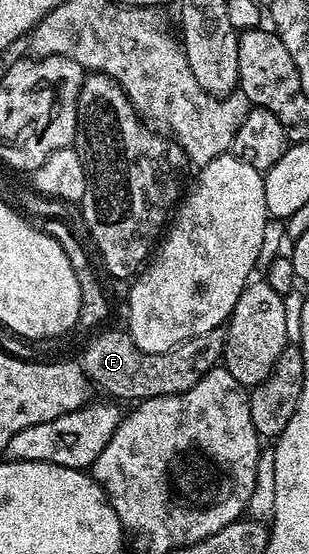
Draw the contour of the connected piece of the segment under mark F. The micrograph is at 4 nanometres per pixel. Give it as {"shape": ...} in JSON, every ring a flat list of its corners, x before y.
{"shape":[[224,326,216,327,199,339,189,339,186,343,163,353,147,353,139,349,133,338,124,330,104,331,102,330,102,335,86,349,85,356,80,356,79,362,85,374,89,376,90,384,94,388,102,387,103,390,110,391,114,400,144,401,183,393,218,366,225,353]]}

